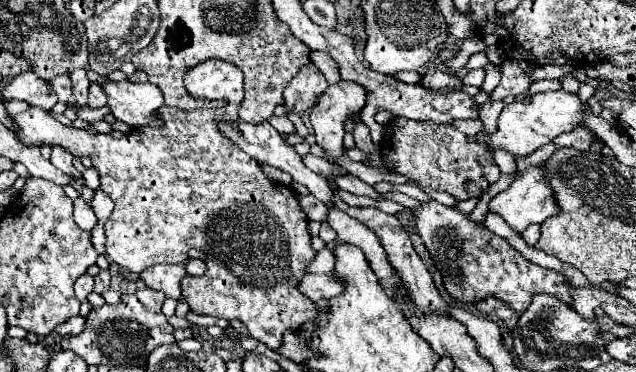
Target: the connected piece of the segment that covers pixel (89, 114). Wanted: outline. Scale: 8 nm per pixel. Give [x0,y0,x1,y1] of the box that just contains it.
[79,105,109,123]

